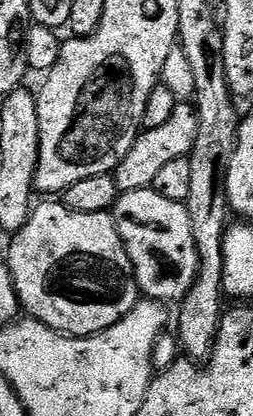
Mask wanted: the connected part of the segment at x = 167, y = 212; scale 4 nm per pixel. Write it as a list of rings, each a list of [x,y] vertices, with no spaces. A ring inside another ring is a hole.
[[[144,188],[121,193],[117,202],[114,203],[112,215],[116,222],[116,230],[124,242],[126,253],[134,267],[134,277],[138,283],[139,293],[151,300],[181,302],[188,294],[188,290],[192,290],[192,282],[196,282],[198,269],[196,241],[192,238],[192,218],[188,218],[185,203],[164,198],[164,194],[160,194],[154,188]]]

